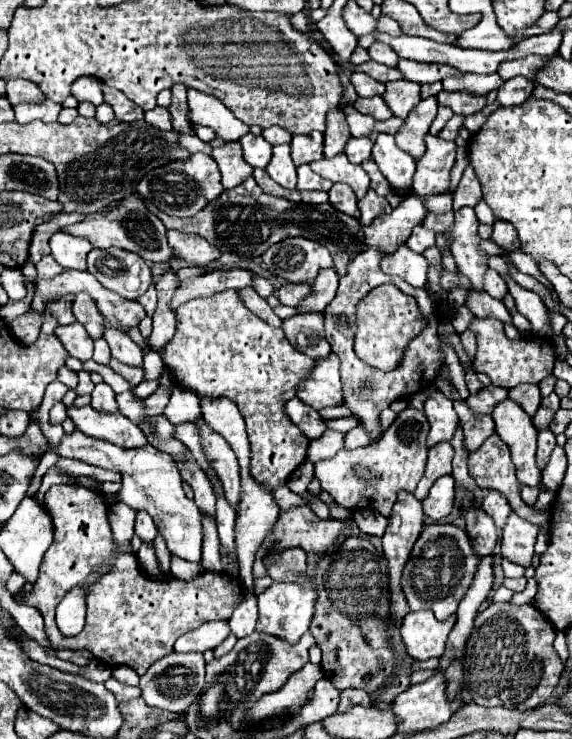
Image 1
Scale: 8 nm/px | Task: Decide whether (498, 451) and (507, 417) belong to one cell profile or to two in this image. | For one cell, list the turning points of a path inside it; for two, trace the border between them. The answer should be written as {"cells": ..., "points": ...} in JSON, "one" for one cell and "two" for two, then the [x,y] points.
{"cells":"two","points":[[495,433],[510,447],[512,460],[516,467],[516,474],[521,485]]}

